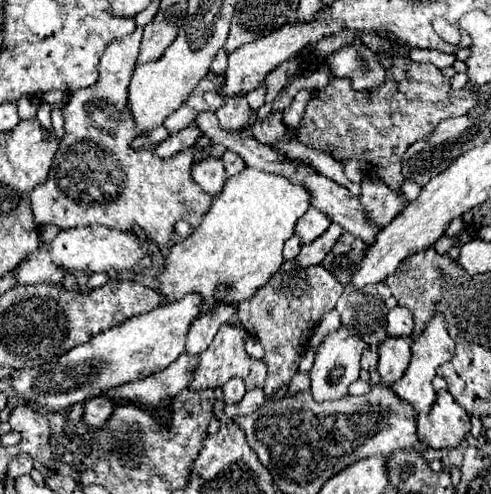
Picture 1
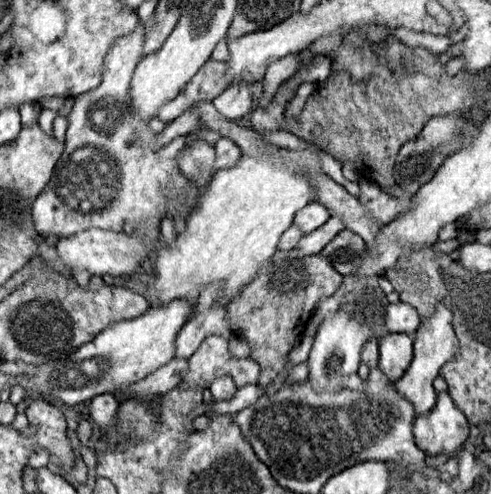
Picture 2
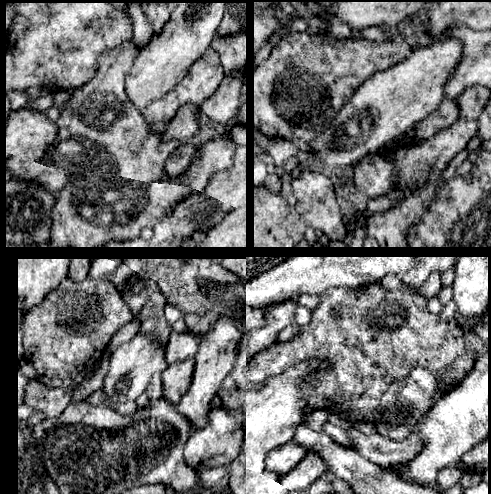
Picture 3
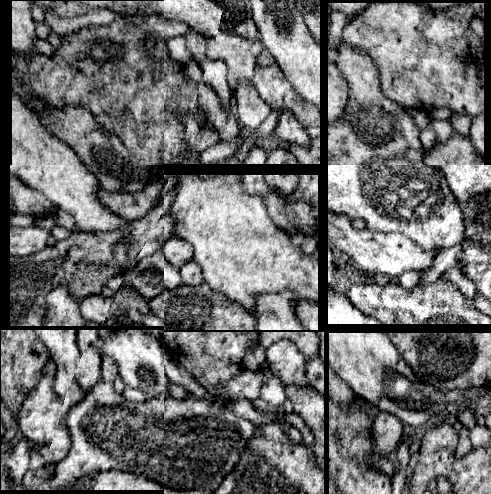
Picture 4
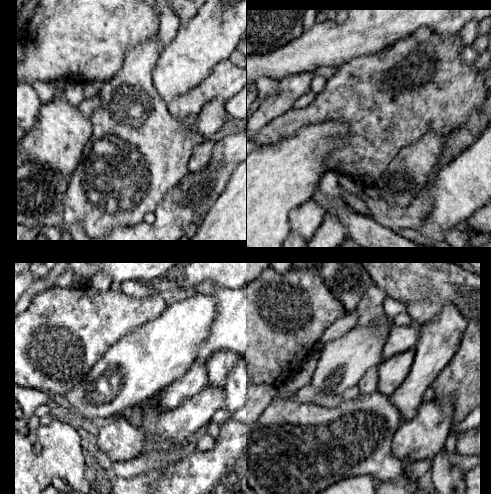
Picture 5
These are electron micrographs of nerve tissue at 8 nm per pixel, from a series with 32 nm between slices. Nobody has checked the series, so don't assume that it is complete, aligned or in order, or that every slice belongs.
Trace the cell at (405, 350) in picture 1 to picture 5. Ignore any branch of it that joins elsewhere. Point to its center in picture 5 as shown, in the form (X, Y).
(395, 371)

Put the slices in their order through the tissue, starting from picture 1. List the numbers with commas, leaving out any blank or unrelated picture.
1, 2, 4, 3, 5

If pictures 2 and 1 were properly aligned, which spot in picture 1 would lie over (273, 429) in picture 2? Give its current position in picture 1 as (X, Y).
(276, 434)

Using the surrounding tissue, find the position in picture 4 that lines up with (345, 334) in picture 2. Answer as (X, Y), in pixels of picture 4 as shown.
(134, 353)

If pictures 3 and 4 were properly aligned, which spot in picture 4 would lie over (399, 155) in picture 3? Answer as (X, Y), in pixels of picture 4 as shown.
(360, 419)

